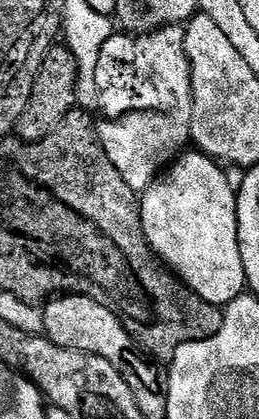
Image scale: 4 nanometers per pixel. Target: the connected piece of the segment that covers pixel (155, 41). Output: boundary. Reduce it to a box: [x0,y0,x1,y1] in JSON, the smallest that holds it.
[96,25,192,191]

